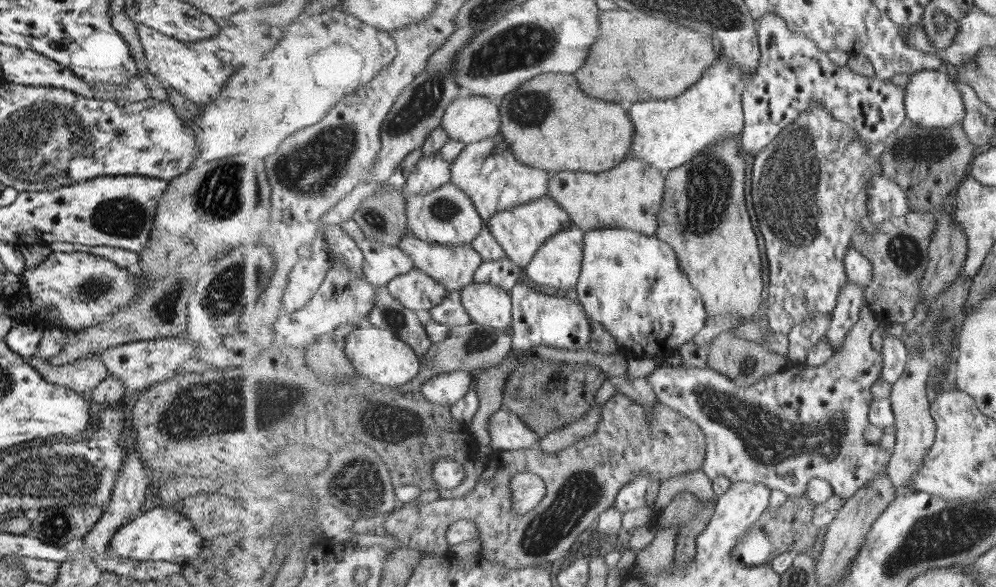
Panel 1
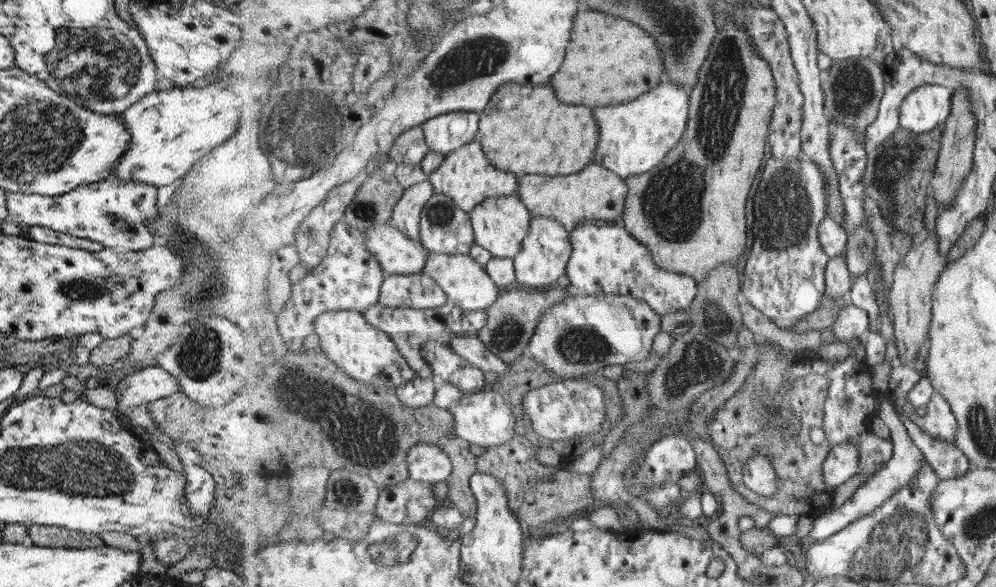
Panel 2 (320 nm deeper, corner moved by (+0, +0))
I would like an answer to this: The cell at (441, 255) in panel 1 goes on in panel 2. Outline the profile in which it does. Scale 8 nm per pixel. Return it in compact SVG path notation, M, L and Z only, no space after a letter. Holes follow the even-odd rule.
M390 223L364 230L367 249L389 275L412 275L424 272L429 251L422 240L407 237L399 227Z

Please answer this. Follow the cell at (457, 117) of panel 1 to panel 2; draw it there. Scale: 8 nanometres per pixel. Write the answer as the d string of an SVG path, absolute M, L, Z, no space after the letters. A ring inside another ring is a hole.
M453 112L428 120L423 126L431 151L447 154L478 140L481 114Z

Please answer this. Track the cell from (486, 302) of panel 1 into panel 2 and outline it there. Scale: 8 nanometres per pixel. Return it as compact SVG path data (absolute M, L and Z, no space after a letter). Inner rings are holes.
M429 251L424 272L444 288L450 302L466 311L488 309L497 302L499 295L504 291L492 279L486 267L479 264L471 255L447 255Z

